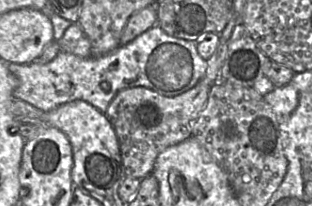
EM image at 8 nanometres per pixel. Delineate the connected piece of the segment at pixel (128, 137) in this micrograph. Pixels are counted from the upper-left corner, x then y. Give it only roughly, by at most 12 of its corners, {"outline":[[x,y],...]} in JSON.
{"outline":[[211,89],[120,91],[106,116],[126,177],[193,136]]}

